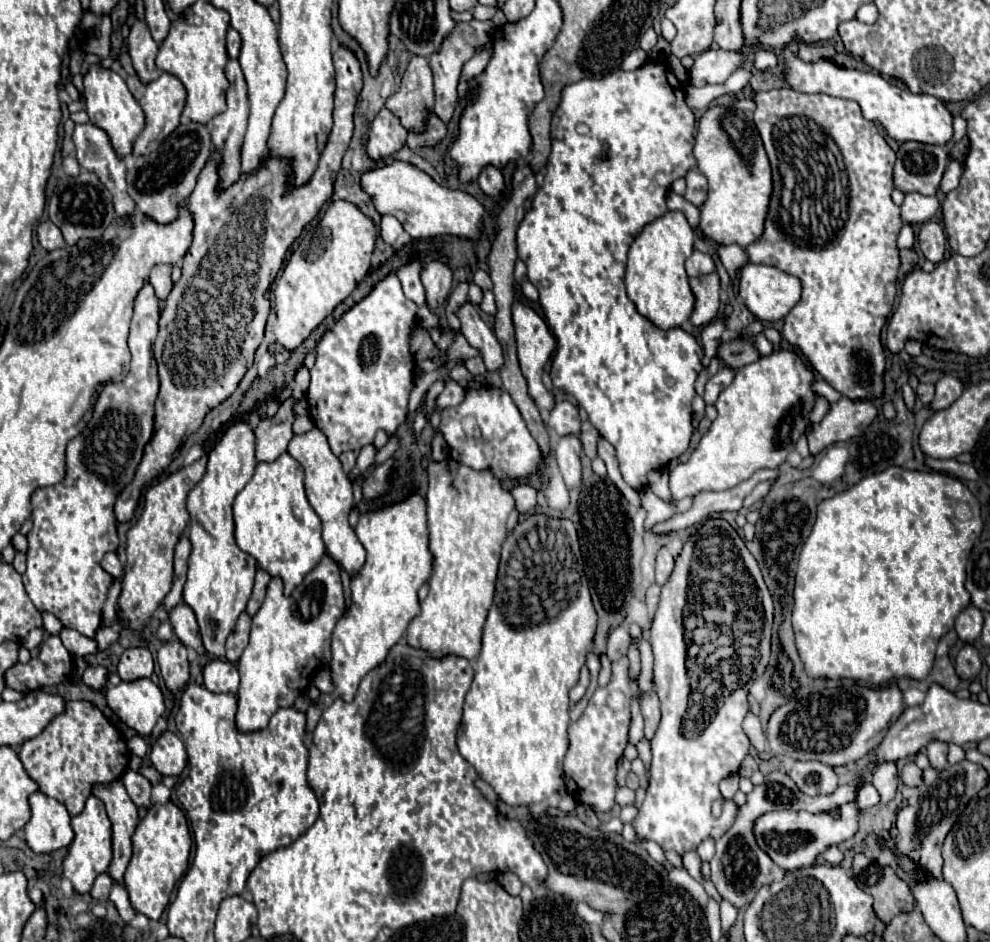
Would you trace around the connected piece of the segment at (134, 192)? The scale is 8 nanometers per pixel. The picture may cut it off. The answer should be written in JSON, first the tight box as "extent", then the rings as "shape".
{"extent":[128,119,210,223],"shape":[[[182,119],[182,125],[170,133],[156,153],[134,159],[134,169],[128,175],[128,195],[134,199],[138,211],[156,223],[172,223],[178,215],[178,207],[188,203],[188,197],[196,185],[198,173],[210,157],[210,133],[206,125]]]}

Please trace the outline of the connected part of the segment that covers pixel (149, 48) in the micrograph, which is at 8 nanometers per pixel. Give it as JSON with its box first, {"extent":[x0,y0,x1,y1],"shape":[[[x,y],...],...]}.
{"extent":[126,13,160,85],"shape":[[[130,13],[128,17],[130,17],[128,19],[130,35],[126,39],[128,41],[128,53],[132,57],[132,63],[134,63],[134,69],[140,77],[140,81],[146,85],[146,83],[154,81],[160,75],[160,71],[154,63],[156,53],[158,53],[158,45],[152,39],[146,21],[138,19],[136,13]]]}

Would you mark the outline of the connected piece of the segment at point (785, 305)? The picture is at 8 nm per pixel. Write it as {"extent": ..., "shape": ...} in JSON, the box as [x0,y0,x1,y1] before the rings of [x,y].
{"extent":[740,265,800,323],"shape":[[[746,265],[740,271],[740,299],[746,303],[750,313],[760,321],[776,323],[788,315],[788,311],[800,301],[800,281],[776,267],[768,265]]]}

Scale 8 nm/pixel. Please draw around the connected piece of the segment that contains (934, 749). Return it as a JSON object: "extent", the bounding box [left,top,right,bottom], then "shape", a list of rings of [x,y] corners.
{"extent":[926,741,948,771],"shape":[[[932,741],[926,747],[926,753],[928,753],[928,759],[930,759],[930,767],[934,771],[944,771],[946,769],[946,765],[948,765],[948,745],[946,743]]]}

